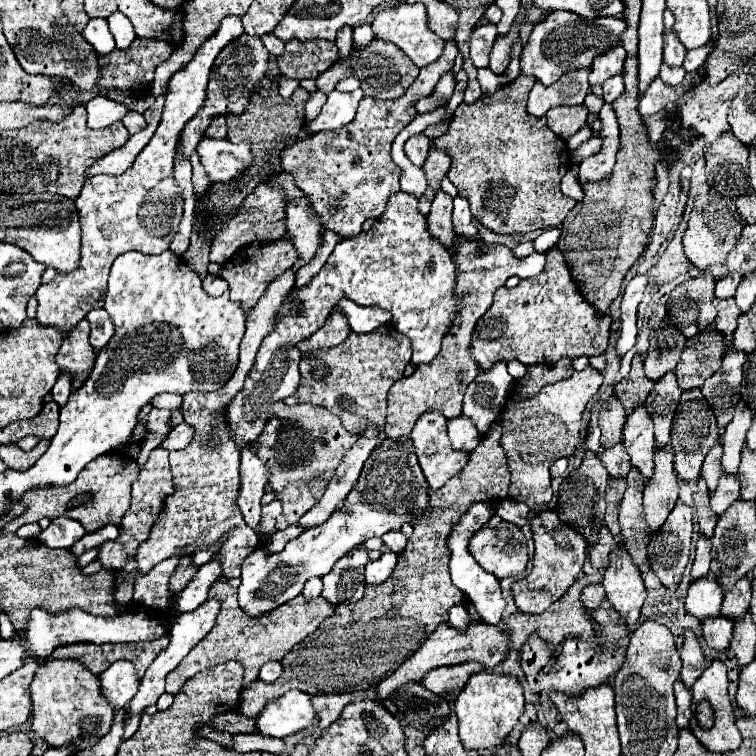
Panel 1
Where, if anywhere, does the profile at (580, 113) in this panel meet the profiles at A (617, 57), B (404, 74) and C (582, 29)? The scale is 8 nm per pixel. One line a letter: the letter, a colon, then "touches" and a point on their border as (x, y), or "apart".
A: apart
B: apart
C: apart

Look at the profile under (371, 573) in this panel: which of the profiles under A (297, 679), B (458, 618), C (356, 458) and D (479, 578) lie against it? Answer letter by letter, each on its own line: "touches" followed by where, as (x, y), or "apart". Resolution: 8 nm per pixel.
A: touches (387, 577)
B: apart
C: apart
D: apart

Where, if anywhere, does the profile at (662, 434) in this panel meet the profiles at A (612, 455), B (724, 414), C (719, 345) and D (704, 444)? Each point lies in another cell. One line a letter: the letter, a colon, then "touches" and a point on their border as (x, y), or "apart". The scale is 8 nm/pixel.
A: apart
B: apart
C: touches (676, 380)
D: touches (673, 418)

